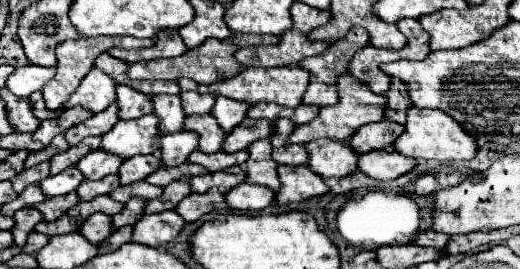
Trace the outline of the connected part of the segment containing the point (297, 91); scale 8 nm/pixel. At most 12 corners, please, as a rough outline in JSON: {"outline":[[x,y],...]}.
{"outline":[[302,67],[254,69],[200,93],[244,103],[298,107],[310,73]]}

